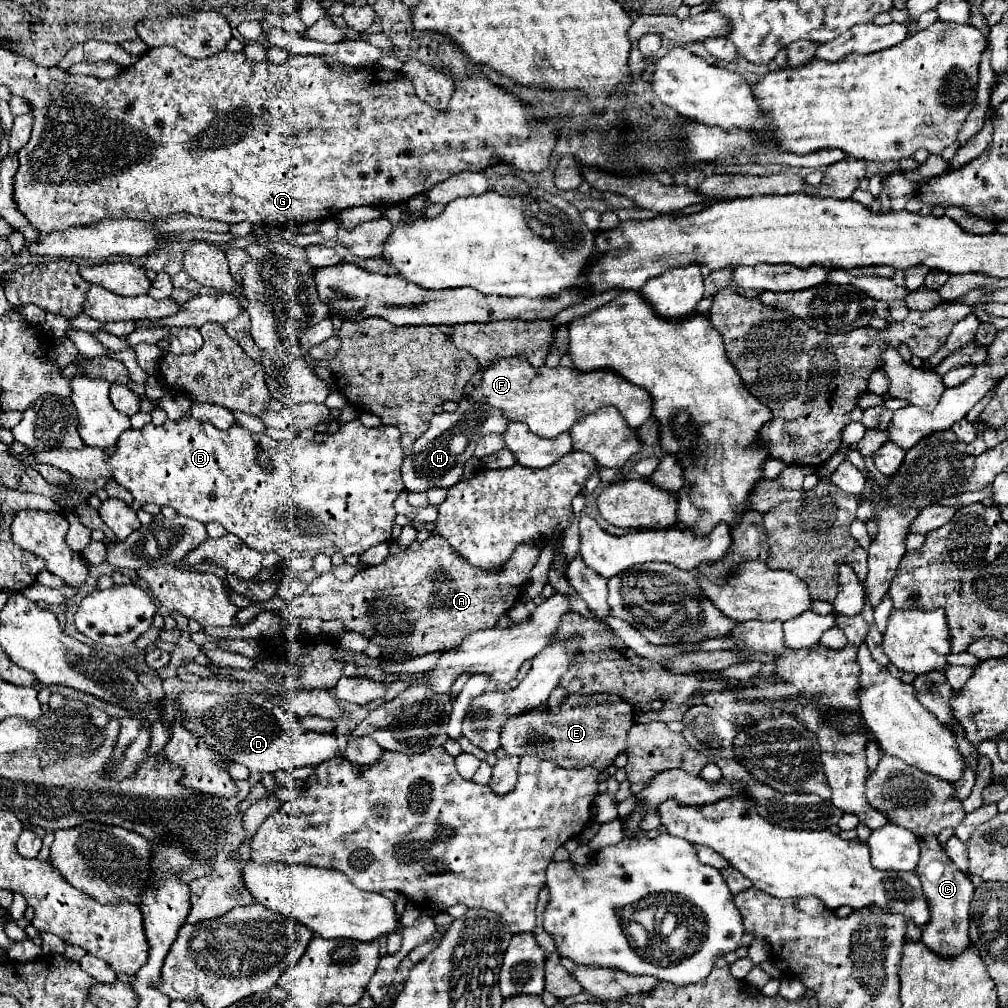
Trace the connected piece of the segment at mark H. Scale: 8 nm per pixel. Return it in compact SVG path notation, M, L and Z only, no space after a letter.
M459 401L455 413L439 413L431 419L429 429L413 443L411 453L403 457L401 479L407 491L425 493L433 487L449 489L463 479L463 465L473 457L477 441L489 433L505 433L509 421L499 413L499 409L487 409L487 405L471 405L469 401Z

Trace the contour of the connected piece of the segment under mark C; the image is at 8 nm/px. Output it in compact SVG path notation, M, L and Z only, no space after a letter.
M933 835L921 837L921 849L923 849L923 853L921 853L921 861L917 865L917 875L921 879L925 897L931 907L931 921L923 929L921 941L931 951L935 951L943 957L953 957L953 955L963 953L971 943L969 941L969 901L975 893L975 887L973 887L971 879L953 865L953 861L945 853L945 849L939 845L937 837L933 837Z

